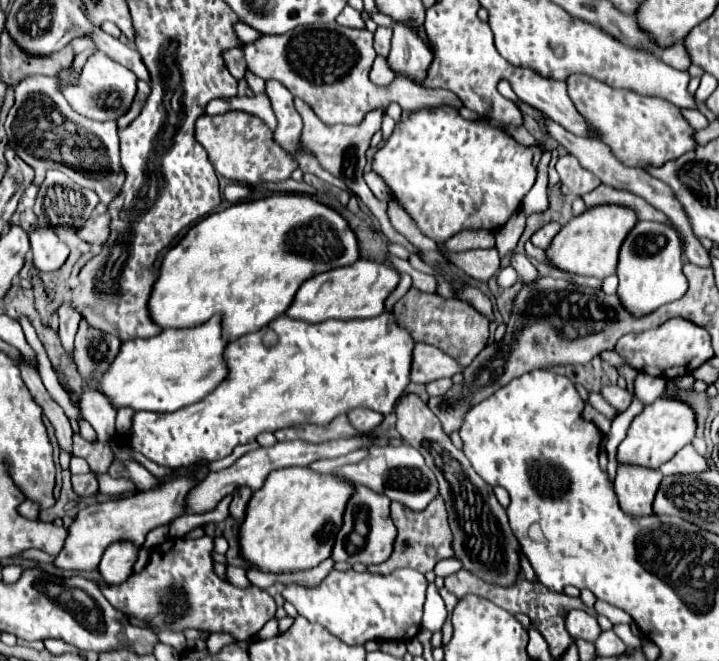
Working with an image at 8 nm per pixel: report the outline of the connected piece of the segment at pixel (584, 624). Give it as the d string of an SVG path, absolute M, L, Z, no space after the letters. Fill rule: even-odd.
M569 611L565 617L565 627L573 641L585 639L595 643L601 635L601 627L597 625L597 619L585 611Z

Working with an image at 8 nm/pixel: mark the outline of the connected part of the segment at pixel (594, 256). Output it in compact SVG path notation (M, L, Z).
M601 205L601 207L587 209L585 213L573 217L567 225L563 225L561 231L553 237L549 249L545 249L547 261L551 267L559 271L567 271L581 277L605 279L615 273L619 247L635 223L637 223L635 213L625 207Z

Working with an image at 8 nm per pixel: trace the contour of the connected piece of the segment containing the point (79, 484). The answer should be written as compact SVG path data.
M93 473L73 475L71 481L73 481L73 489L79 495L93 495L93 493L97 493L97 477Z

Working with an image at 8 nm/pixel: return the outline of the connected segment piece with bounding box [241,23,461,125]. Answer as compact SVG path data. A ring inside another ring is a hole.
M337 23L297 27L285 35L263 35L253 43L245 43L241 49L255 75L265 81L281 81L293 97L303 99L325 125L358 125L367 111L387 107L391 101L399 103L401 109L419 109L425 105L461 107L455 93L445 89L423 89L413 85L409 79L395 81L393 89L375 87L367 77L375 59L373 33L367 29L349 29Z

